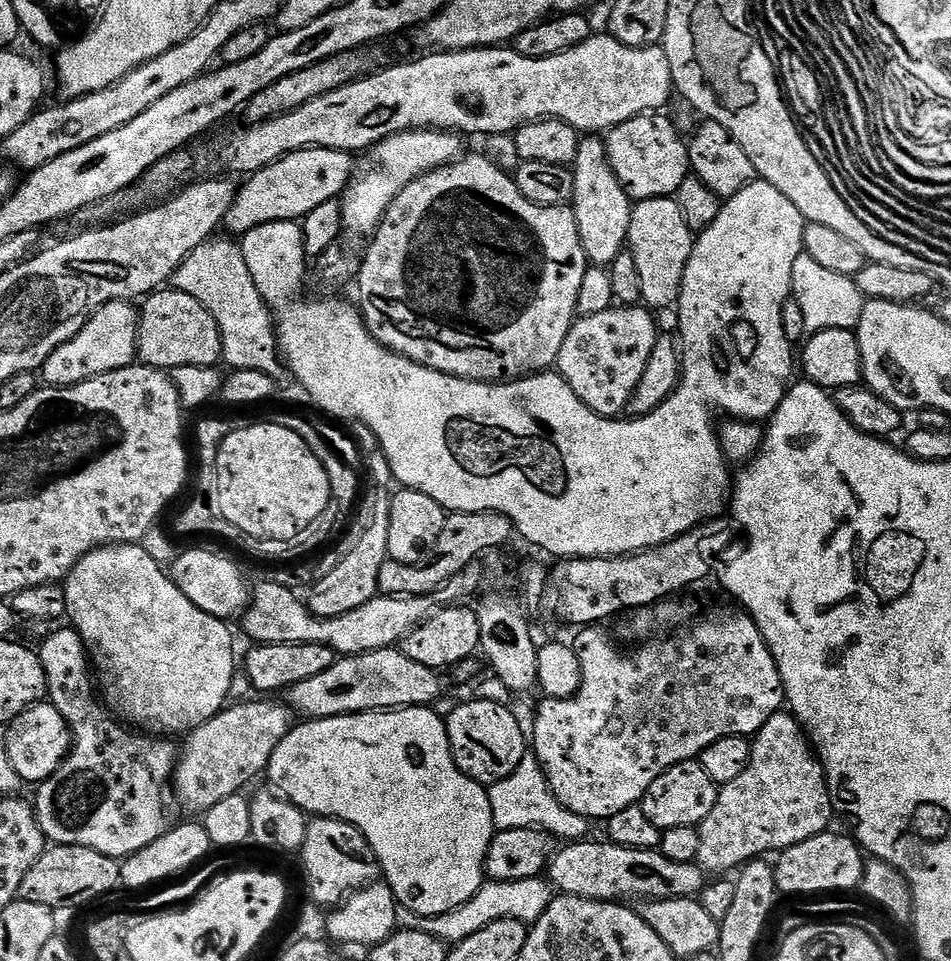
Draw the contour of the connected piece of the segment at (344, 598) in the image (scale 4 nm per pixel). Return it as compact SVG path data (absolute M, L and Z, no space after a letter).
M382 498L375 501L373 521L366 528L365 534L358 541L358 546L343 558L342 562L331 571L326 578L312 584L312 593L306 596L309 612L322 618L338 618L338 614L350 614L350 610L358 610L358 606L366 606L380 591L378 574L387 562L390 546L390 510L388 500Z

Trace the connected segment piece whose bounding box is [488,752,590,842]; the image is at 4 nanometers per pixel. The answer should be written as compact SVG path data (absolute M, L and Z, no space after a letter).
M525 753L522 762L518 762L517 768L514 769L514 774L491 785L488 788L488 797L492 826L496 832L536 828L539 832L547 832L560 842L579 842L589 835L589 821L566 810L566 806L562 806L562 802L554 798L548 780L544 777L544 767L533 753Z

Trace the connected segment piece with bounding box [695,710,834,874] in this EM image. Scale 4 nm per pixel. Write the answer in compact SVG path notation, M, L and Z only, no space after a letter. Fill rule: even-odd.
M781 710L775 712L770 722L766 722L766 726L762 726L762 730L756 733L746 770L742 770L742 774L738 774L734 782L720 788L718 798L714 802L714 810L710 810L710 814L706 814L706 818L698 826L700 837L695 863L699 864L705 873L728 874L747 864L749 860L767 857L767 852L779 854L790 846L798 846L798 842L806 842L829 831L831 824L828 823L831 820L834 820L834 813L824 768L795 716Z

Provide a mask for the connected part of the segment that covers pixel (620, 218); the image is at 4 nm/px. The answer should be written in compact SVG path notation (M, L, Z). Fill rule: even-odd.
M588 134L578 146L575 164L571 165L573 194L570 201L578 222L578 234L582 238L582 250L589 265L610 266L620 252L625 251L628 231L632 221L633 201L618 182L608 161L608 145L599 135Z

